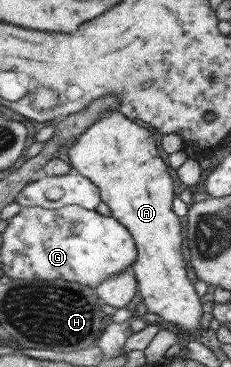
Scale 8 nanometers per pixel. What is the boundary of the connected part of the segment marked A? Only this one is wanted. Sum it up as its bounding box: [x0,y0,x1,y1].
[66,109,202,336]

